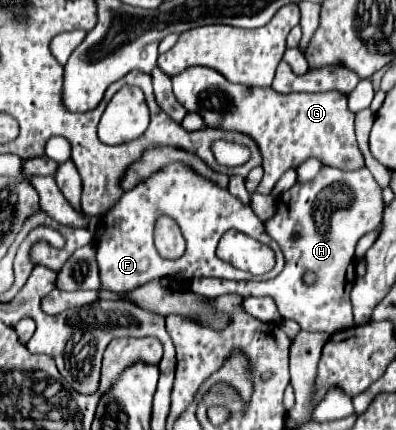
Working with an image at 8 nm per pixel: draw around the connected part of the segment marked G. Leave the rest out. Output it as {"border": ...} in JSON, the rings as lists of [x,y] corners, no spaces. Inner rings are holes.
{"border":[[[189,67],[183,73],[173,77],[173,93],[179,99],[179,103],[193,113],[199,113],[205,119],[205,125],[209,127],[221,127],[221,129],[229,129],[233,131],[233,127],[237,127],[237,131],[253,137],[261,149],[263,155],[263,179],[257,185],[257,193],[261,195],[269,195],[275,187],[275,183],[279,181],[279,177],[291,169],[301,165],[305,159],[309,157],[317,157],[323,159],[325,165],[329,167],[337,167],[337,169],[345,169],[345,171],[353,171],[353,169],[361,169],[363,163],[363,155],[357,147],[357,139],[355,139],[355,129],[353,129],[353,119],[355,115],[347,109],[347,97],[339,91],[327,91],[327,93],[275,93],[271,91],[271,87],[261,89],[261,87],[245,87],[245,85],[233,85],[229,83],[221,73],[217,73],[215,69],[205,69],[205,67]]]}

